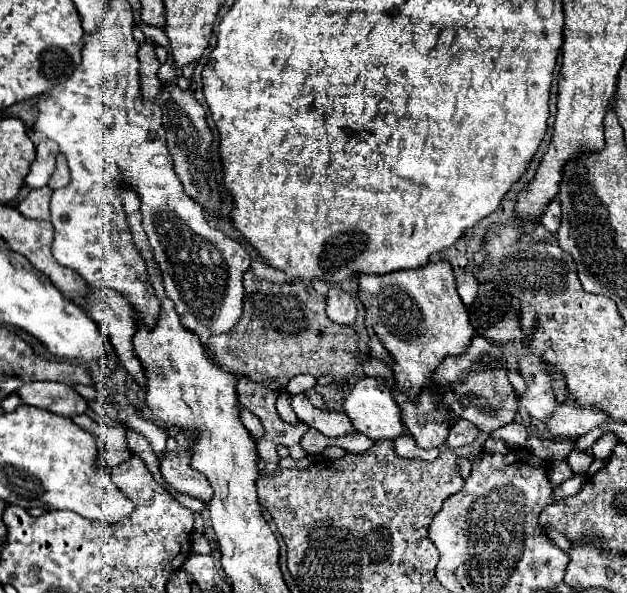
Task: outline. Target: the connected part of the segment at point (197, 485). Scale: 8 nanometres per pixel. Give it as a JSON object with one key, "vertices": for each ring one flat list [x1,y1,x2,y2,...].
{"vertices":[[164,450,164,458,160,460,160,472,162,472,164,480,178,492,198,498,202,502,210,502,212,486,210,486,208,478,204,478,204,474,190,468,188,450,184,450,184,452]]}

